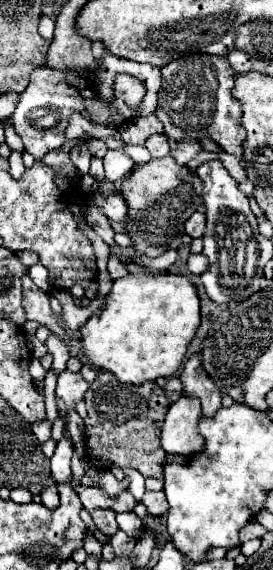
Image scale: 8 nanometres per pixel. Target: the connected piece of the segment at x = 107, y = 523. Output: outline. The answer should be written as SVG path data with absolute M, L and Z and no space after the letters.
M98 509L98 511L92 511L92 521L94 525L108 537L112 537L116 531L118 531L118 523L116 523L116 513L112 511L104 511L104 509Z

